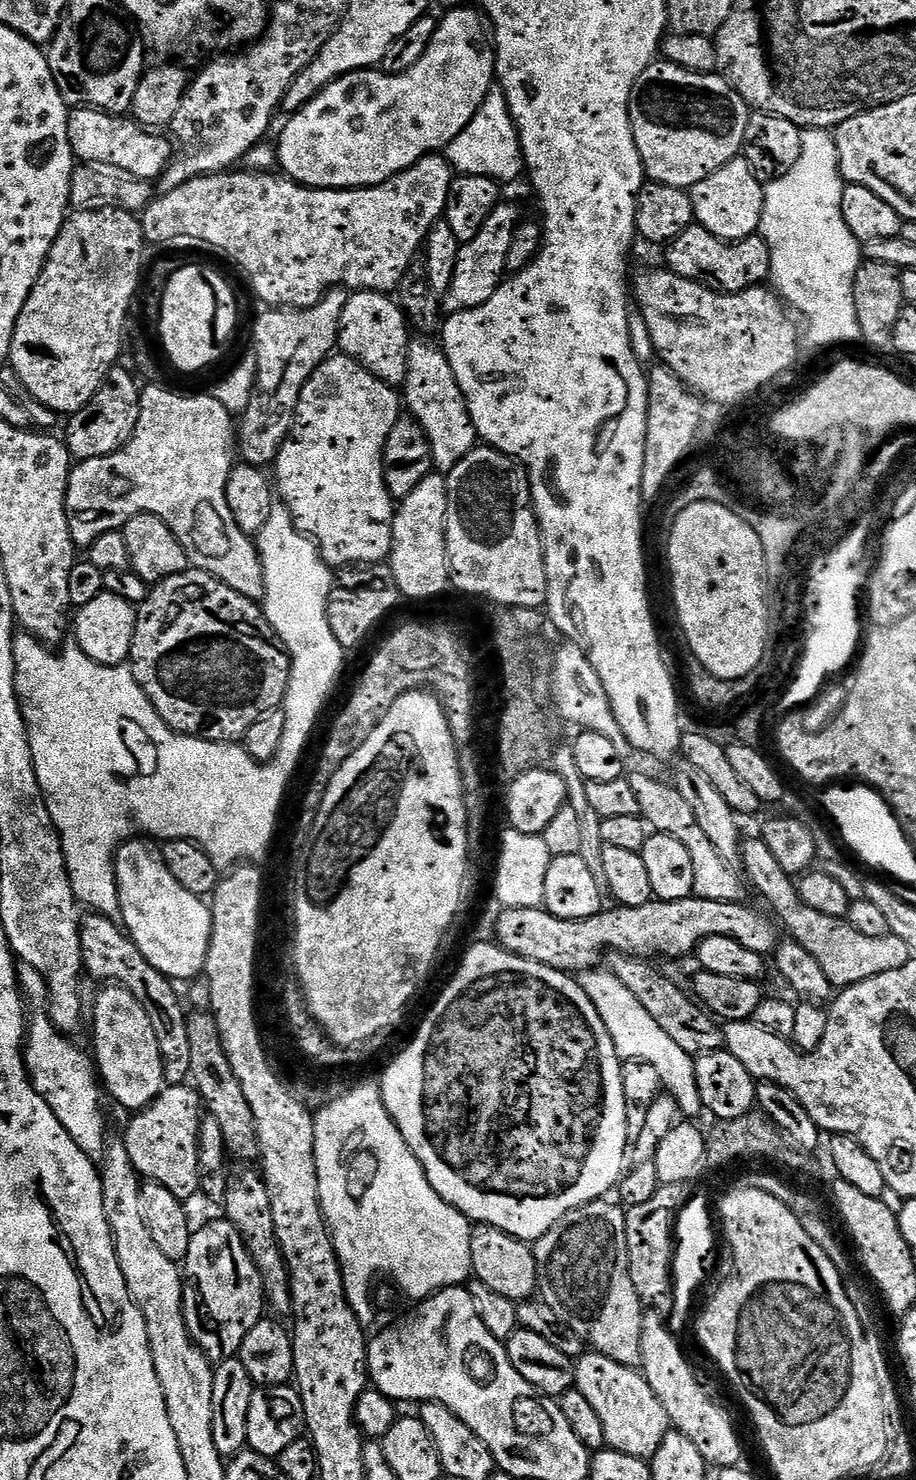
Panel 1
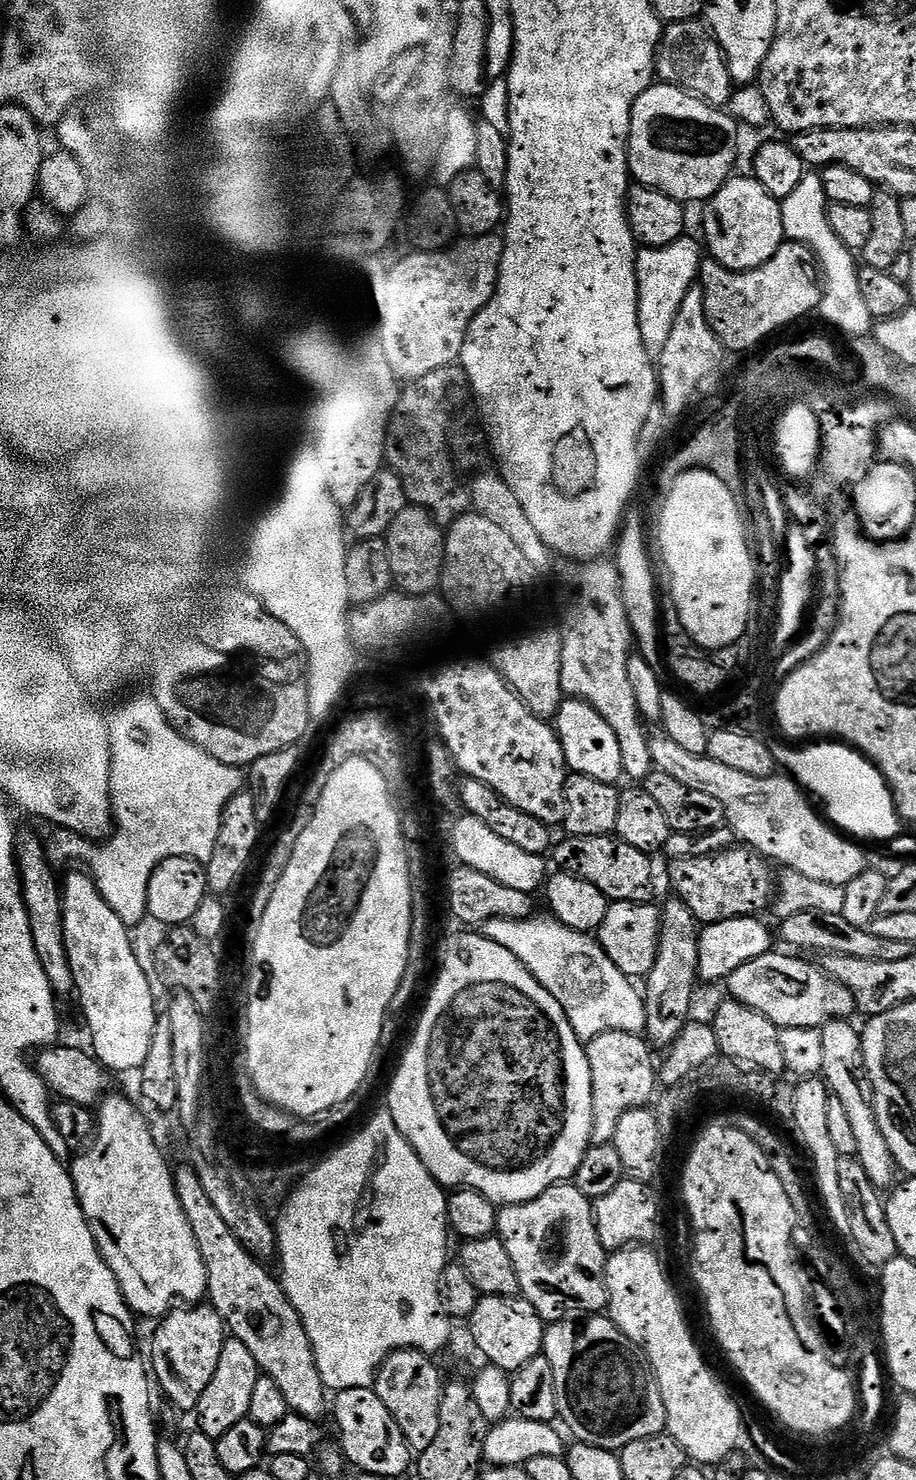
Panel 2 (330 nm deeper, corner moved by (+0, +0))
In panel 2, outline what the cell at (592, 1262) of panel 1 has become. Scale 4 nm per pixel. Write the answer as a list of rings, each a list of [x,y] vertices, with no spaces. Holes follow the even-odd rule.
[[[565,1182],[547,1188],[538,1198],[525,1204],[510,1204],[499,1209],[496,1232],[518,1270],[520,1295],[534,1306],[534,1310],[546,1322],[567,1320],[577,1314],[600,1314],[607,1309],[608,1291],[604,1285],[604,1267],[609,1253],[598,1242],[598,1230],[592,1213],[593,1201],[578,1190],[575,1183]]]

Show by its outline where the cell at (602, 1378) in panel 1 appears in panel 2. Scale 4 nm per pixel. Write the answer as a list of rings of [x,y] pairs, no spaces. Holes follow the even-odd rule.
[[[588,1314],[583,1318],[569,1318],[567,1320],[557,1320],[549,1323],[544,1334],[544,1350],[542,1355],[550,1358],[550,1366],[554,1366],[554,1390],[558,1390],[559,1419],[561,1421],[564,1420],[565,1426],[576,1435],[575,1439],[579,1443],[589,1444],[595,1448],[619,1450],[625,1448],[630,1442],[638,1442],[638,1438],[658,1436],[667,1429],[666,1406],[662,1402],[662,1394],[660,1393],[660,1387],[658,1386],[656,1377],[652,1375],[643,1352],[641,1352],[635,1342],[630,1338],[626,1338],[626,1334],[622,1334],[622,1330],[618,1330],[618,1326],[607,1315]]]

